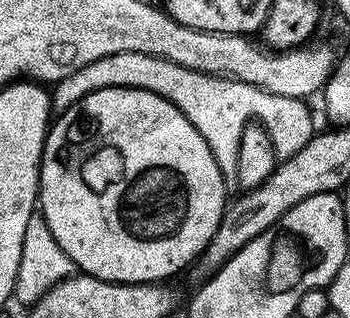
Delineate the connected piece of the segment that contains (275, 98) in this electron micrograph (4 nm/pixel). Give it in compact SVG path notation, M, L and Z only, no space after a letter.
M117 52L94 60L56 82L51 93L52 108L56 112L63 112L85 95L109 87L149 90L173 103L193 123L205 143L209 143L219 170L223 172L223 180L228 183L235 181L235 160L239 154L241 133L252 119L258 119L267 128L269 139L273 139L276 158L279 159L289 158L301 151L301 147L305 147L305 143L309 143L317 132L315 121L311 118L311 109L307 106L310 104L306 100L266 93L255 84L193 71L171 60L142 55L140 52Z

